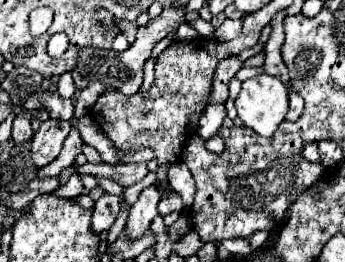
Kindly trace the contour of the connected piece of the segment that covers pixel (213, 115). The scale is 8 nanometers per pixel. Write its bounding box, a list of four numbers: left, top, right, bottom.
[198,103,226,139]

